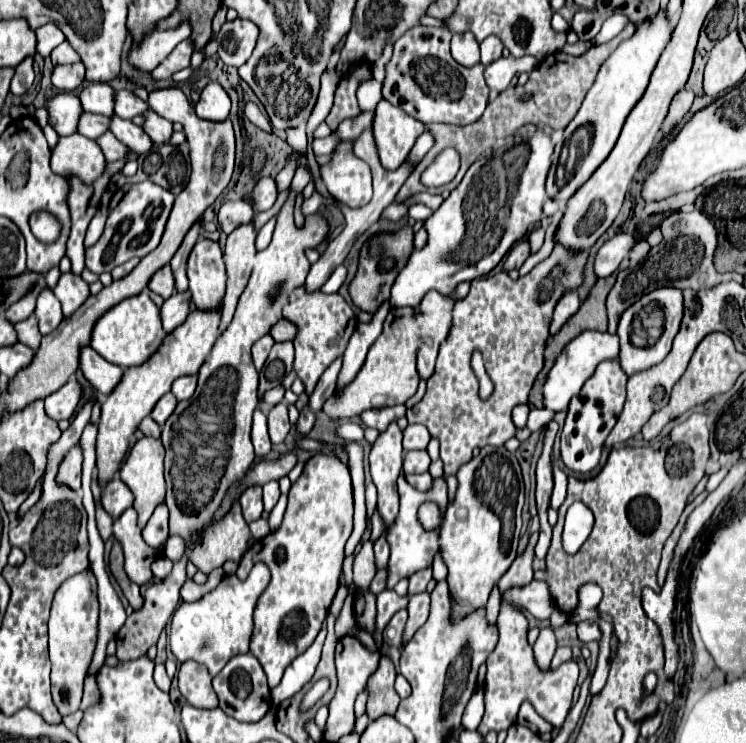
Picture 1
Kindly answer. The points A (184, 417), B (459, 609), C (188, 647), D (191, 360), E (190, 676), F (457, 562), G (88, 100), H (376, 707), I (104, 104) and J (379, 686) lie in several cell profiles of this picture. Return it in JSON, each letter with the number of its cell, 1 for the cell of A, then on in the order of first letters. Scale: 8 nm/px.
{"A":1,"B":2,"C":3,"D":4,"E":5,"F":2,"G":6,"H":7,"I":6,"J":7}

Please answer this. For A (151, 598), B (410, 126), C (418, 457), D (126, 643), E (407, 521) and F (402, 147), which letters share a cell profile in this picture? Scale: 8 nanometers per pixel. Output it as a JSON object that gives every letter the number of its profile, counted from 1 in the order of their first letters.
{"A":1,"B":2,"C":3,"D":1,"E":4,"F":2}

